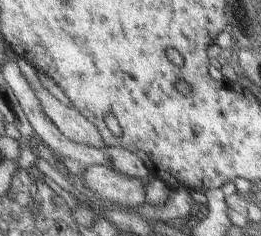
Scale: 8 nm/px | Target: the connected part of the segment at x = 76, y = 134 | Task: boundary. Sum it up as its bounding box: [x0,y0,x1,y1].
[23,61,108,148]

